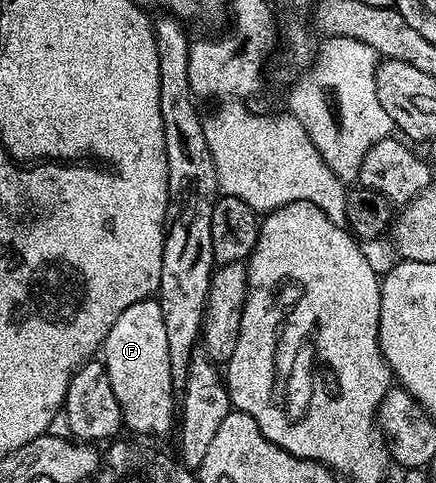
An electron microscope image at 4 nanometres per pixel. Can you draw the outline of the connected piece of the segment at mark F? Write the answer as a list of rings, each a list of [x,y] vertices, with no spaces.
[[[148,299],[133,303],[133,307],[125,307],[121,315],[117,315],[117,323],[109,327],[109,335],[103,341],[101,360],[109,375],[109,387],[113,387],[113,395],[117,395],[117,403],[121,407],[124,426],[135,433],[148,433],[151,437],[159,437],[176,428],[177,425],[177,390],[171,383],[169,375],[169,347],[165,336],[165,319],[161,319],[161,307],[158,300]]]

